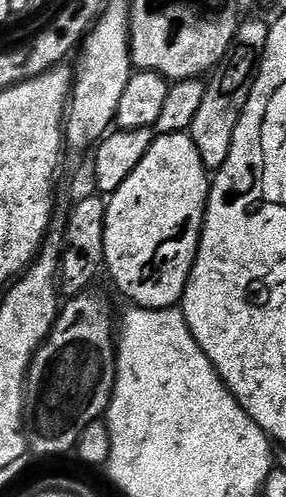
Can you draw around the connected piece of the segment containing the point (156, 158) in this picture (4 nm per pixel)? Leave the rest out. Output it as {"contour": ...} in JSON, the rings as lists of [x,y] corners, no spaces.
{"contour":[[[183,131],[155,136],[136,171],[120,183],[115,193],[109,194],[104,223],[104,269],[107,274],[110,272],[115,287],[130,300],[131,306],[139,309],[172,309],[181,302],[198,254],[211,184],[211,174],[200,159],[200,151],[196,151],[196,143],[192,143],[189,132]]]}

